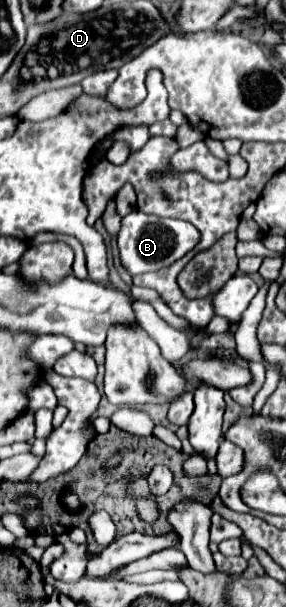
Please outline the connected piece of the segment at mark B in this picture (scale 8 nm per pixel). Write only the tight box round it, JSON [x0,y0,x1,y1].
[118,210,198,274]

